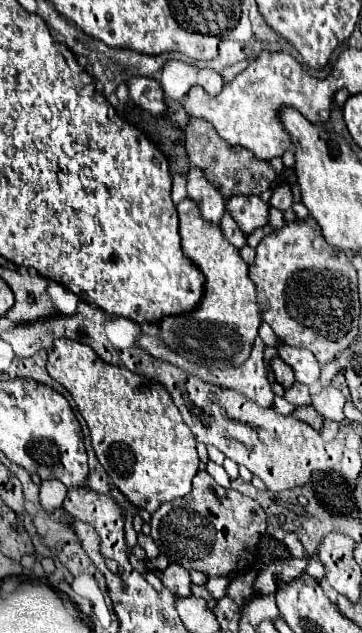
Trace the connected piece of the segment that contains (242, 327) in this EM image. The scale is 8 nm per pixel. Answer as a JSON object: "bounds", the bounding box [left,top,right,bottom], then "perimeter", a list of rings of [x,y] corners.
{"bounds":[157,198,261,370],"perimeter":[[[189,198],[177,204],[179,234],[183,254],[205,274],[205,290],[201,302],[185,314],[165,316],[157,322],[161,340],[175,350],[175,354],[189,358],[197,366],[227,370],[235,368],[249,358],[253,340],[261,324],[261,306],[257,304],[257,292],[249,280],[247,266],[241,262],[239,250],[225,242],[219,226],[213,230],[205,222]]]}

